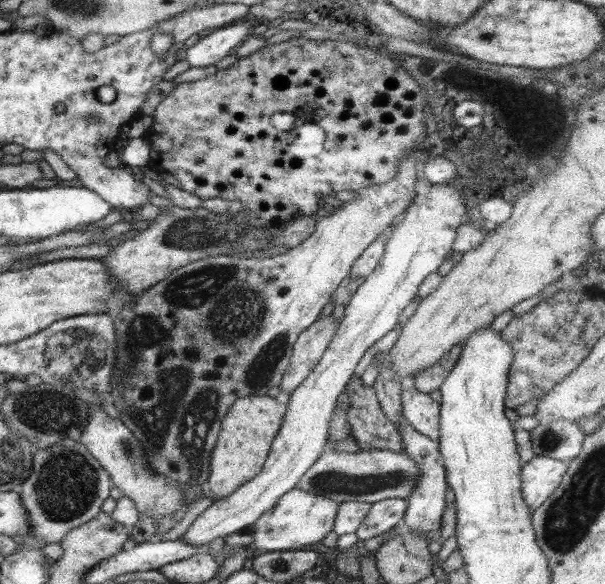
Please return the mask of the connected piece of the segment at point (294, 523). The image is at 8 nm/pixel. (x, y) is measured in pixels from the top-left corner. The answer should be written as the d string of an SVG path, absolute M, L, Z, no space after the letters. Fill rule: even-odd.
M292 489L246 531L255 539L252 546L265 552L301 550L303 546L321 542L334 529L338 509L339 504L326 496Z

